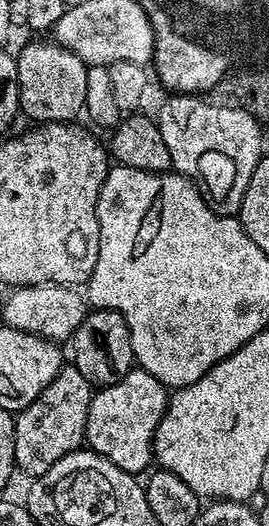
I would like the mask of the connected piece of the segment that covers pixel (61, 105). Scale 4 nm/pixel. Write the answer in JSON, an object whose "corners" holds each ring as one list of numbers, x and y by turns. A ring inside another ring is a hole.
{"corners":[[48,40,33,41,16,54,20,112,24,116,26,113,33,123,72,122,82,116,85,107,89,66,79,59,79,55,57,44,56,40]]}

